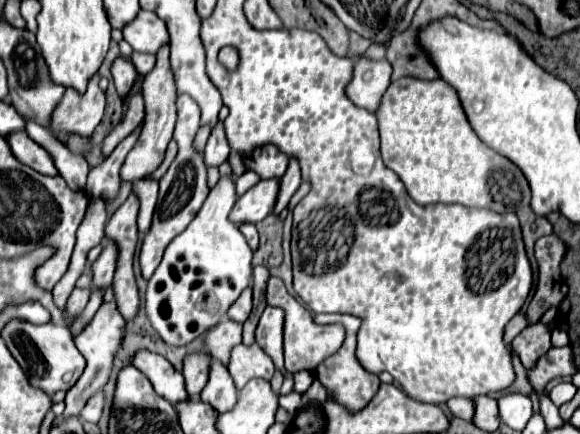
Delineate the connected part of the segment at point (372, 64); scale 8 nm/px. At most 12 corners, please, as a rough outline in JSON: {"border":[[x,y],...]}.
{"border":[[354,59],[346,85],[354,105],[374,113],[390,85],[388,59]]}

